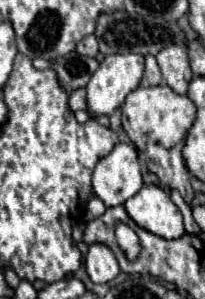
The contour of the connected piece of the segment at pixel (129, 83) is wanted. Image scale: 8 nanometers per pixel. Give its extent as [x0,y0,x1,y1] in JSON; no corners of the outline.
[86,55,144,117]

